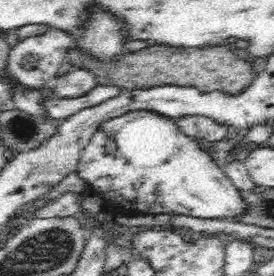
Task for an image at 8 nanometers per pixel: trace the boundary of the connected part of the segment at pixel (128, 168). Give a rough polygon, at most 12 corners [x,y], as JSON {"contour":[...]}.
{"contour":[[106,120],[78,164],[110,212],[236,216],[239,190],[177,122]]}

